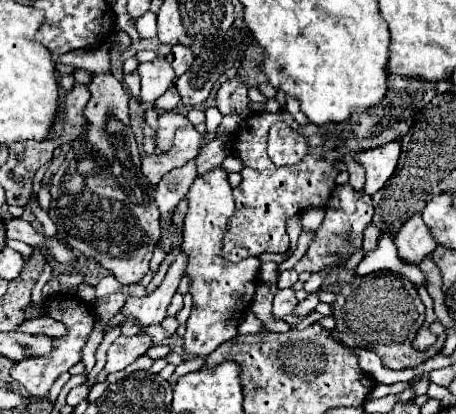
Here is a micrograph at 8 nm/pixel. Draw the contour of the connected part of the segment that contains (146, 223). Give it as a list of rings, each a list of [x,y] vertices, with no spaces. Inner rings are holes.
[[[106,46],[82,48],[58,56],[60,64],[70,64],[92,74],[90,100],[86,104],[88,132],[72,142],[66,160],[50,182],[50,218],[58,226],[58,238],[110,270],[120,284],[134,284],[146,272],[156,242],[162,236],[160,212],[154,200],[156,188],[140,170],[140,154],[128,120],[128,92],[110,72]]]

